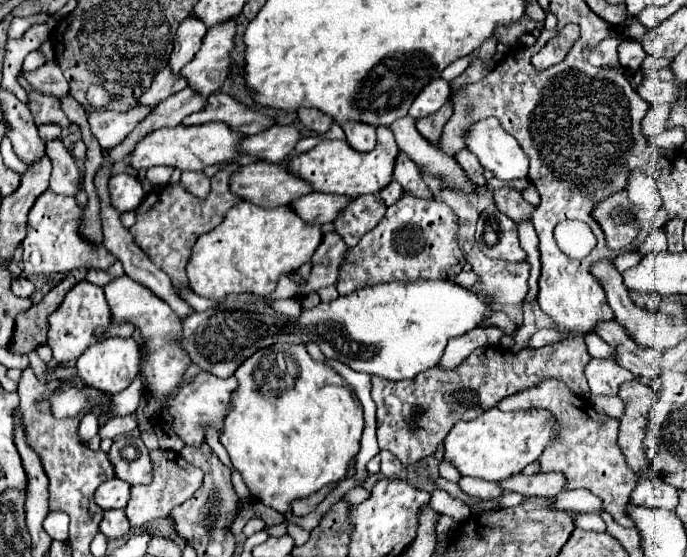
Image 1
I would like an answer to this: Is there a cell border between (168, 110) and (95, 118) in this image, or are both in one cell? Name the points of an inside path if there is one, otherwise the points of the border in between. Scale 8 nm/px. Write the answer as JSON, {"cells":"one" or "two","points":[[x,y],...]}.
{"cells":"two","points":[[107,150],[121,144],[123,139],[131,132],[132,127],[136,127],[140,122],[143,122],[156,109],[156,105]]}

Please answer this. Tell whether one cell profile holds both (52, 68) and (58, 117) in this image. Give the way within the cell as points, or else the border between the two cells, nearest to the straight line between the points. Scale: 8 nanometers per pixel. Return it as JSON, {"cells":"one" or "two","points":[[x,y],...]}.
{"cells":"two","points":[[22,74],[23,77],[27,80],[27,83],[34,90],[40,91],[42,94],[56,96],[60,99]]}

